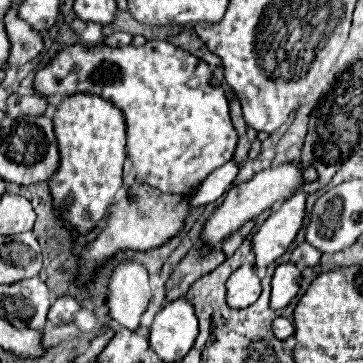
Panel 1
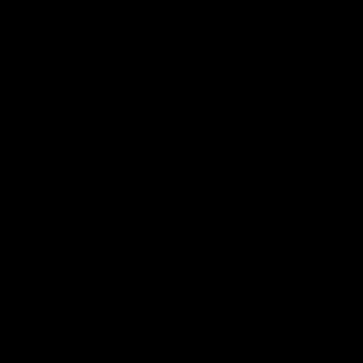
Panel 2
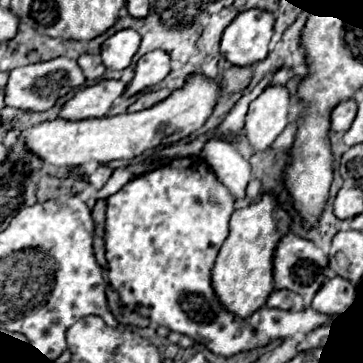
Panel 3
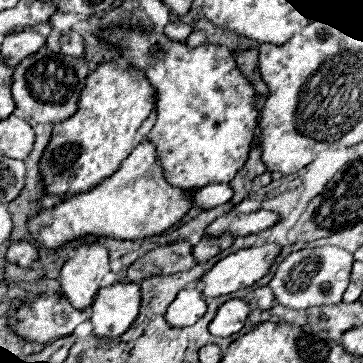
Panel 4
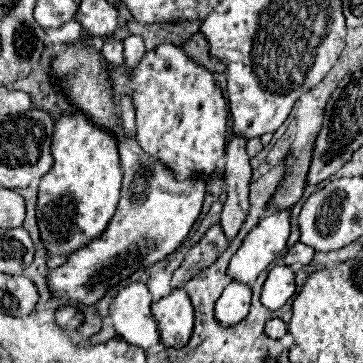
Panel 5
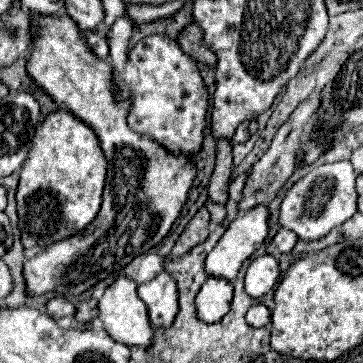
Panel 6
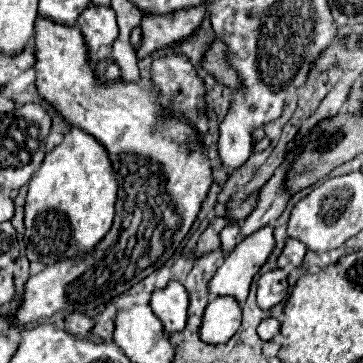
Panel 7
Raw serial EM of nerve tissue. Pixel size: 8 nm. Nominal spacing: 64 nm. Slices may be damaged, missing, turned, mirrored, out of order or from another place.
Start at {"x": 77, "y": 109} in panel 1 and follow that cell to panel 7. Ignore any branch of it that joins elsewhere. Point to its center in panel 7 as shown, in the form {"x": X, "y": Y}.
{"x": 71, "y": 203}

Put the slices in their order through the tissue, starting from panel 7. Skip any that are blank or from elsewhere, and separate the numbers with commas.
7, 6, 5, 4, 1, 3

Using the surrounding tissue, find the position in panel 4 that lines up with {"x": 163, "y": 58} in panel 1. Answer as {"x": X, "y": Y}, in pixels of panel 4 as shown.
{"x": 216, "y": 61}

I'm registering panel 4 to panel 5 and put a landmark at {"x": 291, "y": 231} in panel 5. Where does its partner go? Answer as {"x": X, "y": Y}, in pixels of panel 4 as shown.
{"x": 261, "y": 272}

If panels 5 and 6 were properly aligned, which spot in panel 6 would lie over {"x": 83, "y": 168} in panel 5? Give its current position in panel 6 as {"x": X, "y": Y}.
{"x": 70, "y": 155}

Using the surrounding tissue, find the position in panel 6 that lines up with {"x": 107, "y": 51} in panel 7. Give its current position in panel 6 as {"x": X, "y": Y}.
{"x": 94, "y": 38}

